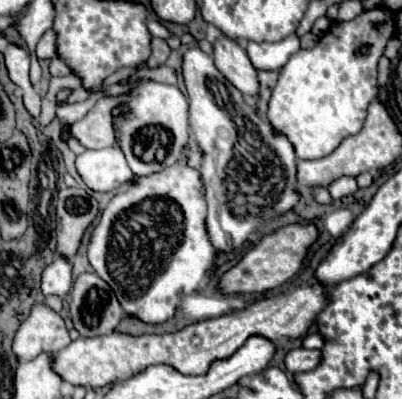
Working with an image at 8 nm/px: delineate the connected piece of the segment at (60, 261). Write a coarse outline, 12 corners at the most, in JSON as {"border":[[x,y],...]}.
{"border":[[55,257],[43,273],[43,295],[65,297],[73,263]]}

